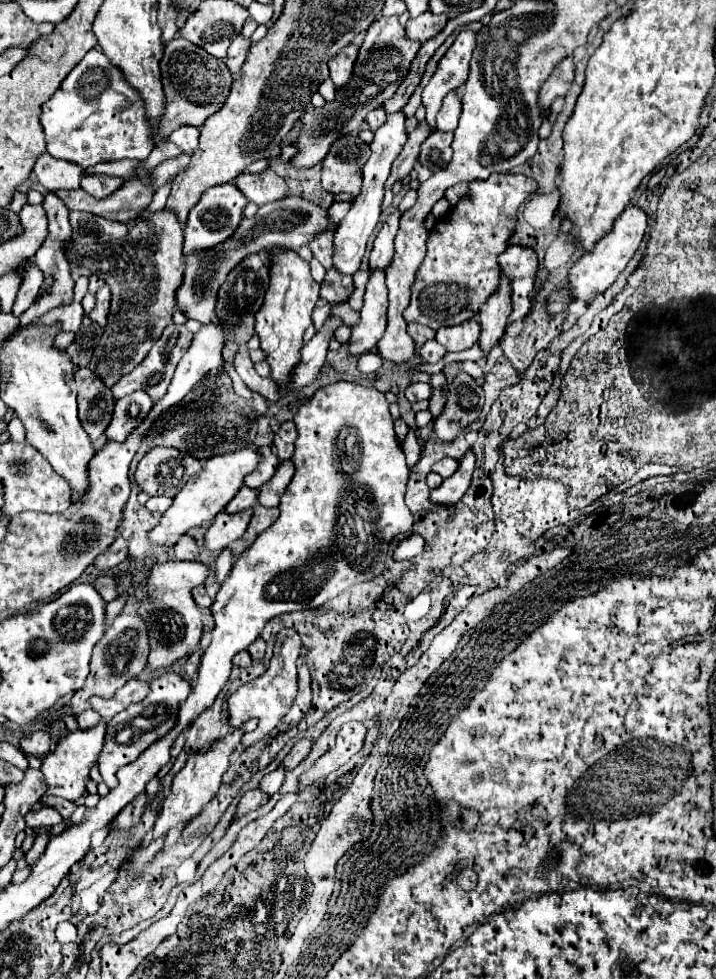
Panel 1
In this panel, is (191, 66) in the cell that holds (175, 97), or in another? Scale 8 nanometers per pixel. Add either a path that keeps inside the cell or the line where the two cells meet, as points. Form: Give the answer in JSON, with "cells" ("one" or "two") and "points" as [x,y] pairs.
{"cells":"one","points":[[182,82]]}

